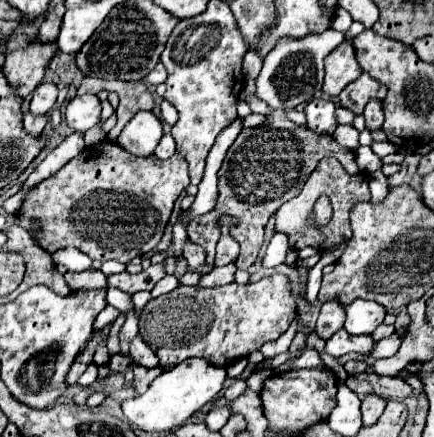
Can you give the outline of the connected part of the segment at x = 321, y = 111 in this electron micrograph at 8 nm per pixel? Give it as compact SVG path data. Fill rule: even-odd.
M318 98L312 100L306 110L306 120L308 120L308 128L318 132L318 134L334 134L334 128L338 126L338 118L336 118L336 104L326 100L326 98Z

